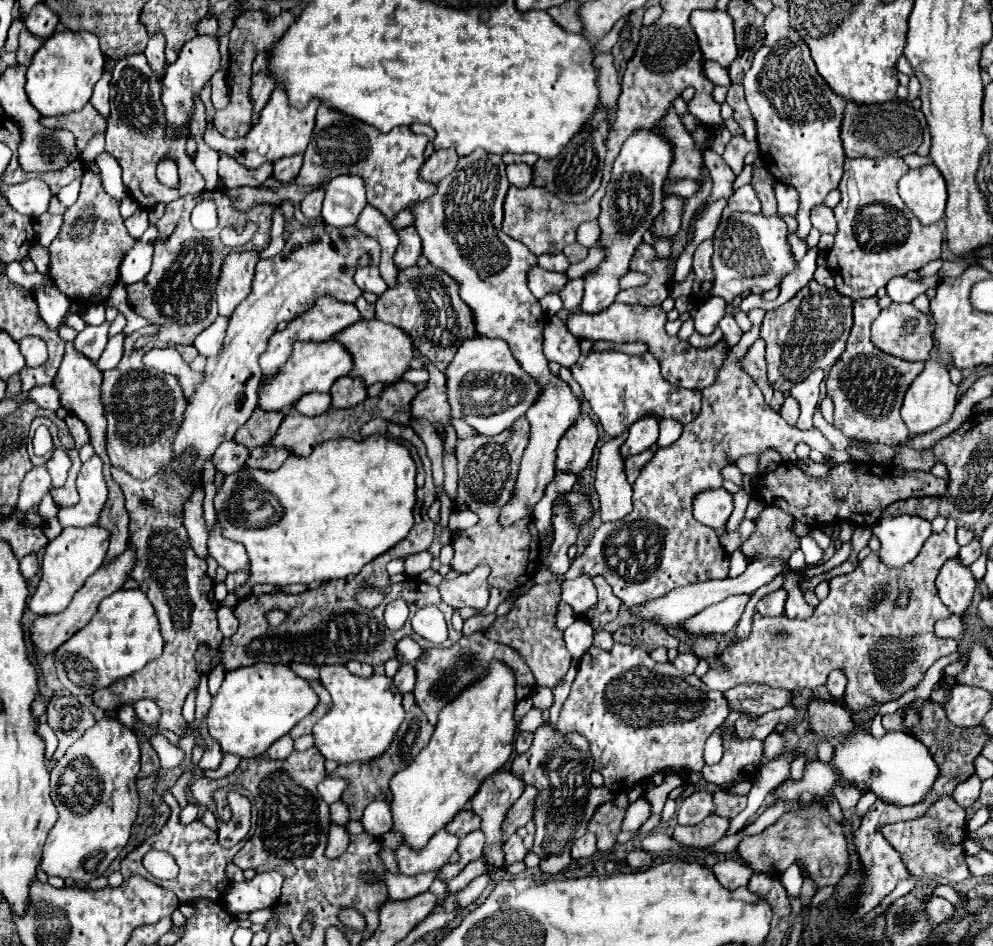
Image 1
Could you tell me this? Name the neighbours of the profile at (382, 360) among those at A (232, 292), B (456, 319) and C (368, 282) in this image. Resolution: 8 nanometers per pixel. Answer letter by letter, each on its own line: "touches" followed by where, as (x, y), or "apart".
A: apart
B: touches (399, 329)
C: apart

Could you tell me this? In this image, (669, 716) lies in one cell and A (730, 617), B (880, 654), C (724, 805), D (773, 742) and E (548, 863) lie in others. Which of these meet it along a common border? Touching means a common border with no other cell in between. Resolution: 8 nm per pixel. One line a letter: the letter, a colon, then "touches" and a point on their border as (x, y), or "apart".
A: apart
B: touches (708, 687)
C: apart
D: apart
E: touches (585, 739)

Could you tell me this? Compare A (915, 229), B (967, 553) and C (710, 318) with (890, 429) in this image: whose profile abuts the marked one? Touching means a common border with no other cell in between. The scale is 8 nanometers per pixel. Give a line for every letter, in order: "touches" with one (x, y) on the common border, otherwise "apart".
A: touches (864, 297)
B: apart
C: apart

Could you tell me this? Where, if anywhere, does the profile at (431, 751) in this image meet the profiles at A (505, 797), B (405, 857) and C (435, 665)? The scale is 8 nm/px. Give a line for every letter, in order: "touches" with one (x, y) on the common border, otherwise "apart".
A: touches (482, 783)
B: touches (424, 845)
C: touches (478, 679)

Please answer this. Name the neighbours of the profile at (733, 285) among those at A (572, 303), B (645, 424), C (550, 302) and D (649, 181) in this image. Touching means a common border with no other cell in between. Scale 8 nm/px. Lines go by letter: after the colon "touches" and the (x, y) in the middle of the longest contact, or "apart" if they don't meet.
A: apart
B: apart
C: apart
D: apart

